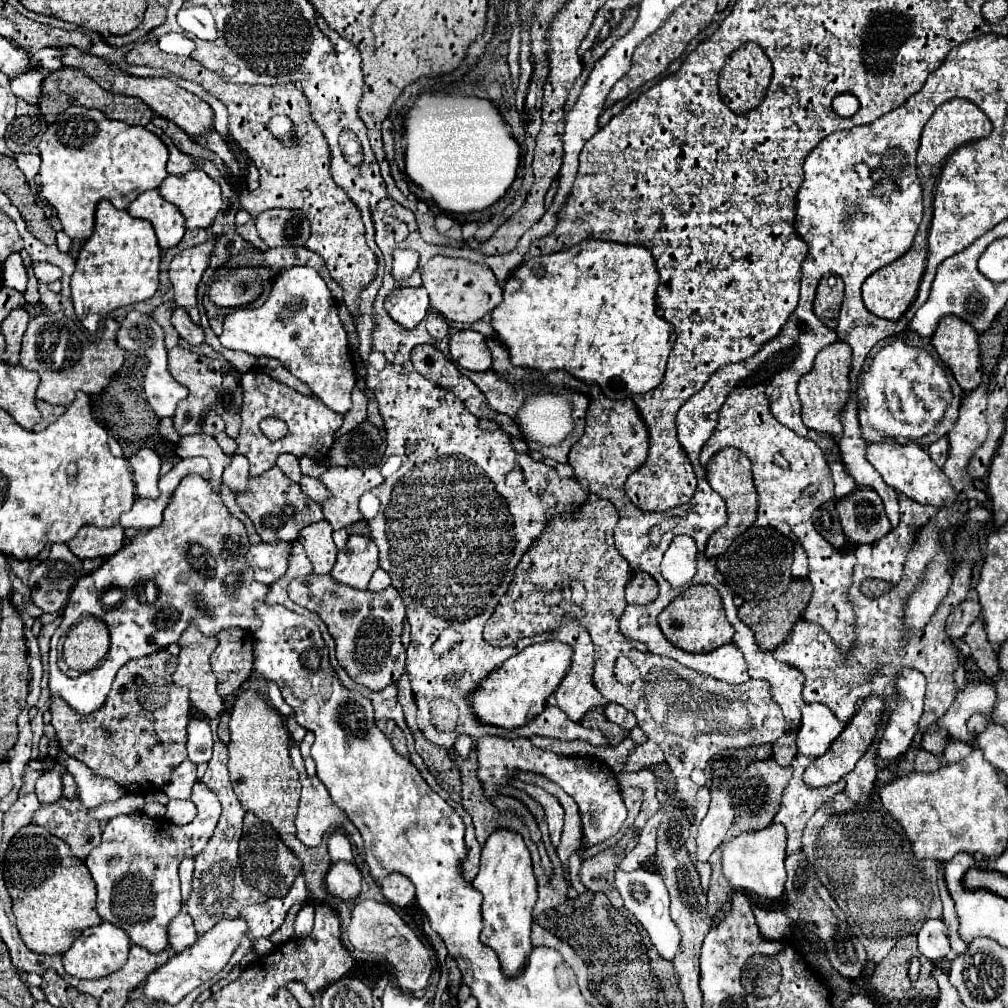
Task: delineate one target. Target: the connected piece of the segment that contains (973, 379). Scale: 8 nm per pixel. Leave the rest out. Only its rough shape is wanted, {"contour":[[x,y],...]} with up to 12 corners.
{"contour":[[944,316],[932,336],[962,390],[982,382],[978,332]]}

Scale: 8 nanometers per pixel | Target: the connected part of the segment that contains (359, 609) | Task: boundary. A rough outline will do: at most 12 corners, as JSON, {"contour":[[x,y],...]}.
{"contour":[[330,574],[292,580],[356,684],[400,680],[406,614],[394,586],[356,590]]}

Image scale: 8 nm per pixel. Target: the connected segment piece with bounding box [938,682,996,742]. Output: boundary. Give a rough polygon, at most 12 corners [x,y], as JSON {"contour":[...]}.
{"contour":[[968,682],[938,720],[950,738],[972,742],[966,722],[982,712],[990,718],[996,688]]}

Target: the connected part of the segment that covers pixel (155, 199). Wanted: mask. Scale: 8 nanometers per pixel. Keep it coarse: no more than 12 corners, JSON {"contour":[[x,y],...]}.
{"contour":[[158,190],[142,192],[128,206],[152,222],[162,250],[186,232],[182,212]]}

